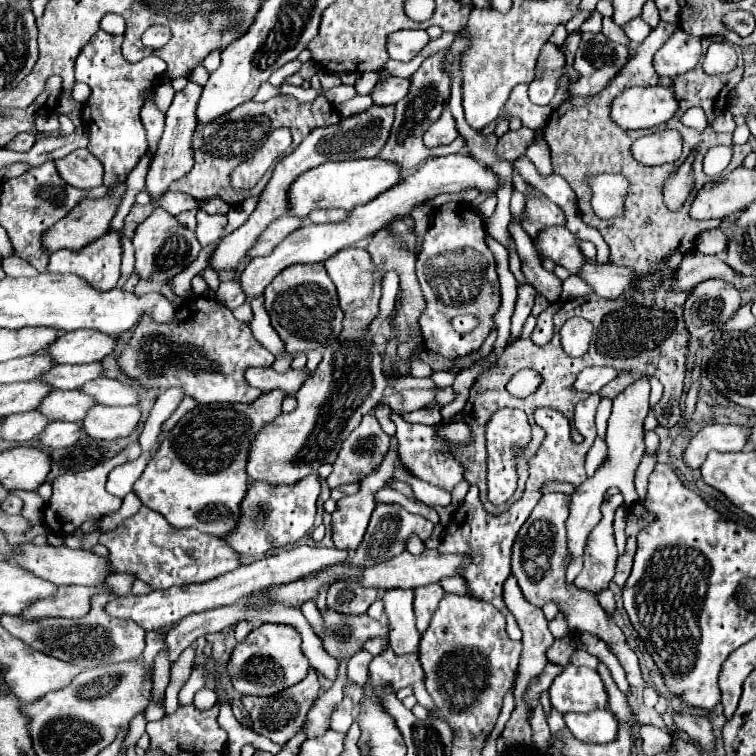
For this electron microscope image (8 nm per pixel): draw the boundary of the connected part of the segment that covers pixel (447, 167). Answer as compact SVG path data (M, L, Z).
M450 154L450 156L440 156L440 158L428 158L424 162L424 166L420 166L416 172L412 172L410 176L406 176L402 182L398 182L398 186L392 186L390 190L382 192L378 198L374 198L374 202L368 202L366 206L358 206L354 208L348 220L338 222L338 224L312 224L312 222L304 222L298 230L294 230L294 234L288 234L268 256L262 258L252 258L250 264L242 270L240 274L240 286L242 292L246 294L246 302L250 302L250 298L262 296L264 288L278 276L278 272L282 272L284 268L288 268L290 264L314 264L314 262L324 262L330 256L334 256L336 252L340 252L342 248L350 248L352 244L356 244L358 240L366 238L368 234L374 234L376 230L380 230L382 226L388 226L388 222L400 218L400 216L408 216L410 210L420 204L426 202L438 194L454 194L454 192L462 192L466 188L478 188L480 192L492 190L496 192L500 186L498 176L490 170L486 170L480 162L476 162L474 158L470 158L468 154Z

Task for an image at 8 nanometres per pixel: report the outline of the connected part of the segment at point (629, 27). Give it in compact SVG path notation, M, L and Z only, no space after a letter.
M640 16L634 18L634 20L630 20L626 26L622 26L622 30L624 30L624 34L630 38L632 44L640 44L640 42L650 34L648 24L644 24L644 20L642 20Z

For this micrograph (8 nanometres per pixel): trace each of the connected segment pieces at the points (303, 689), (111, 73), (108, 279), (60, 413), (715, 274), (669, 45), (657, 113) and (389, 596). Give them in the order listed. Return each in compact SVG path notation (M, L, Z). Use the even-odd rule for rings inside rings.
M310 668L310 670L308 670L308 676L306 676L302 682L298 682L298 684L294 684L294 686L290 686L290 688L286 688L286 690L270 696L270 698L244 696L244 698L242 698L242 704L244 704L244 708L250 712L250 718L252 718L252 722L254 722L254 732L264 734L266 738L270 738L272 742L276 742L276 744L282 746L282 744L286 744L286 742L298 732L298 728L304 724L306 714L308 714L308 710L312 708L312 704L314 704L314 700L316 700L316 696L318 696L318 690L320 690L318 672L316 672L314 668Z
M98 30L76 58L76 82L84 82L92 88L90 98L82 108L82 124L90 138L88 150L104 164L104 184L108 188L114 186L116 178L124 182L138 164L138 158L146 152L146 130L140 122L140 108L144 104L142 92L166 72L166 62L158 56L146 56L146 60L130 64L122 56L120 46L120 36Z
M108 232L102 238L94 240L86 248L80 250L58 250L50 254L48 260L48 272L52 274L78 274L80 278L86 278L90 286L96 290L112 290L116 288L116 282L120 278L120 258L122 258L122 246L120 246L122 232Z
M52 390L52 394L46 394L38 404L38 412L50 420L80 422L94 404L94 398L80 390Z
M696 250L688 252L686 258L682 258L678 270L674 272L674 290L692 290L698 282L720 278L730 284L734 284L738 290L742 290L742 276L736 274L728 264L724 264L718 256L706 256Z
M676 30L670 40L656 52L654 70L658 76L674 78L678 74L690 72L700 60L700 38Z
M626 88L610 106L610 118L624 130L652 128L670 120L676 112L672 88Z
M386 590L382 600L390 618L390 648L398 656L418 652L420 632L416 630L416 618L412 610L412 590Z

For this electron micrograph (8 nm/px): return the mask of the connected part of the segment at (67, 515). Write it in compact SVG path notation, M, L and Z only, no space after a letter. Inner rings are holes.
M138 440L132 442L130 446L126 446L122 452L118 452L114 458L106 460L106 462L100 462L98 466L90 468L90 470L84 470L84 472L70 472L70 474L62 474L58 476L54 482L52 482L52 498L50 502L46 504L44 508L44 524L48 526L48 530L56 532L56 534L70 534L74 532L78 526L82 526L86 520L90 518L102 518L106 514L112 514L120 508L122 500L108 494L104 484L106 484L106 478L108 478L108 472L118 466L118 464L124 464L124 462L130 462L134 458L140 456L140 444Z

